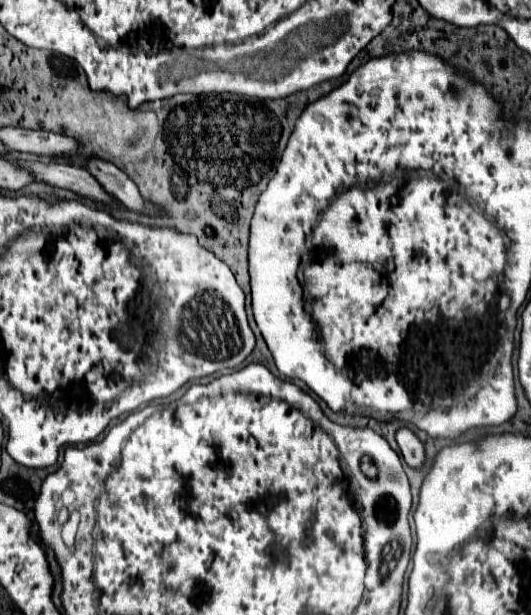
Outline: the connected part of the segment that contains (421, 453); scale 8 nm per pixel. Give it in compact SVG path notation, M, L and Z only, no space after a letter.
M400 429L396 433L396 441L398 447L402 451L404 461L412 467L412 469L422 469L422 465L426 463L426 451L424 451L424 443L410 431L410 429Z

